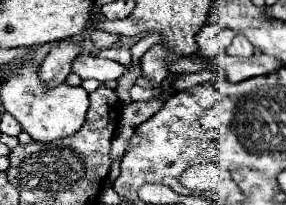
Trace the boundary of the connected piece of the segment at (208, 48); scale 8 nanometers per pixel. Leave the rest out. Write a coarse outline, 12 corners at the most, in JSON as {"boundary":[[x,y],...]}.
{"boundary":[[204,24],[196,34],[198,54],[218,56],[234,36],[224,24]]}

